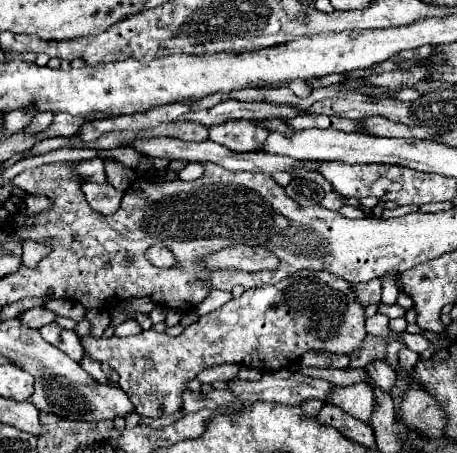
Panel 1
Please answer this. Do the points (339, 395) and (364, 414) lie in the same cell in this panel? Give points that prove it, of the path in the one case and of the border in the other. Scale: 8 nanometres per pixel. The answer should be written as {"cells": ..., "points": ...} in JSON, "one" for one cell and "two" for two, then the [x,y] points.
{"cells":"one","points":[[357,396]]}

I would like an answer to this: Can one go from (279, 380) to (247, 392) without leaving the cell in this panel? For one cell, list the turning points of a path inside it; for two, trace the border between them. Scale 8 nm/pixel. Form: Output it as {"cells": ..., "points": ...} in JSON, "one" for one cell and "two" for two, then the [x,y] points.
{"cells":"one","points":[[261,386]]}

